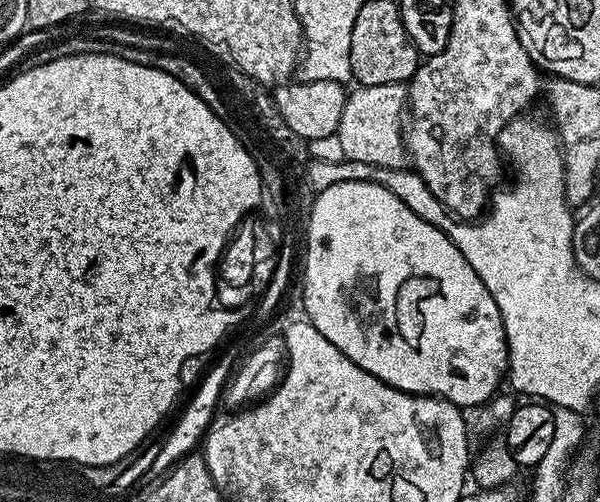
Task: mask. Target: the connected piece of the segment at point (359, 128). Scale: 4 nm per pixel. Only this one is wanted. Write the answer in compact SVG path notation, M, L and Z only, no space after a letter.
M381 83L359 85L346 94L337 132L346 160L390 169L402 169L408 164L407 147L403 144L407 91L406 84Z

